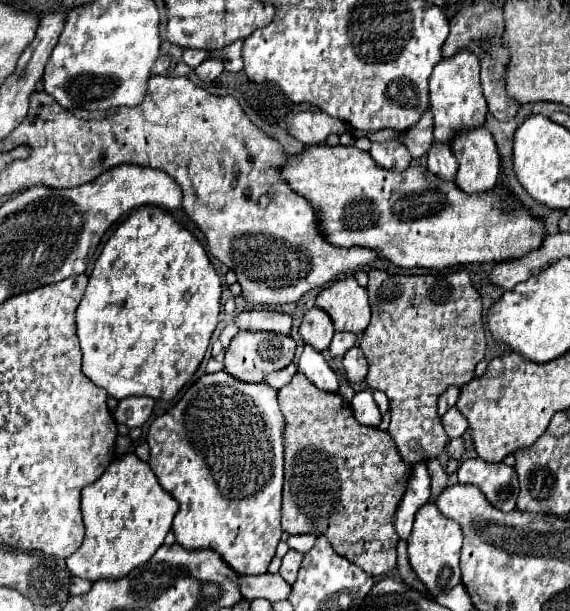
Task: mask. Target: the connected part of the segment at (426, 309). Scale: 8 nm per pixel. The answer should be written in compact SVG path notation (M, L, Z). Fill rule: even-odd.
M369 270L369 302L371 322L359 340L369 372L365 382L373 390L383 390L391 402L389 432L403 452L409 464L427 462L437 458L447 446L447 434L437 418L437 398L449 386L465 386L475 378L475 366L485 356L485 328L483 328L483 304L479 292L473 288L467 272L455 272L447 276L391 276L383 270Z

